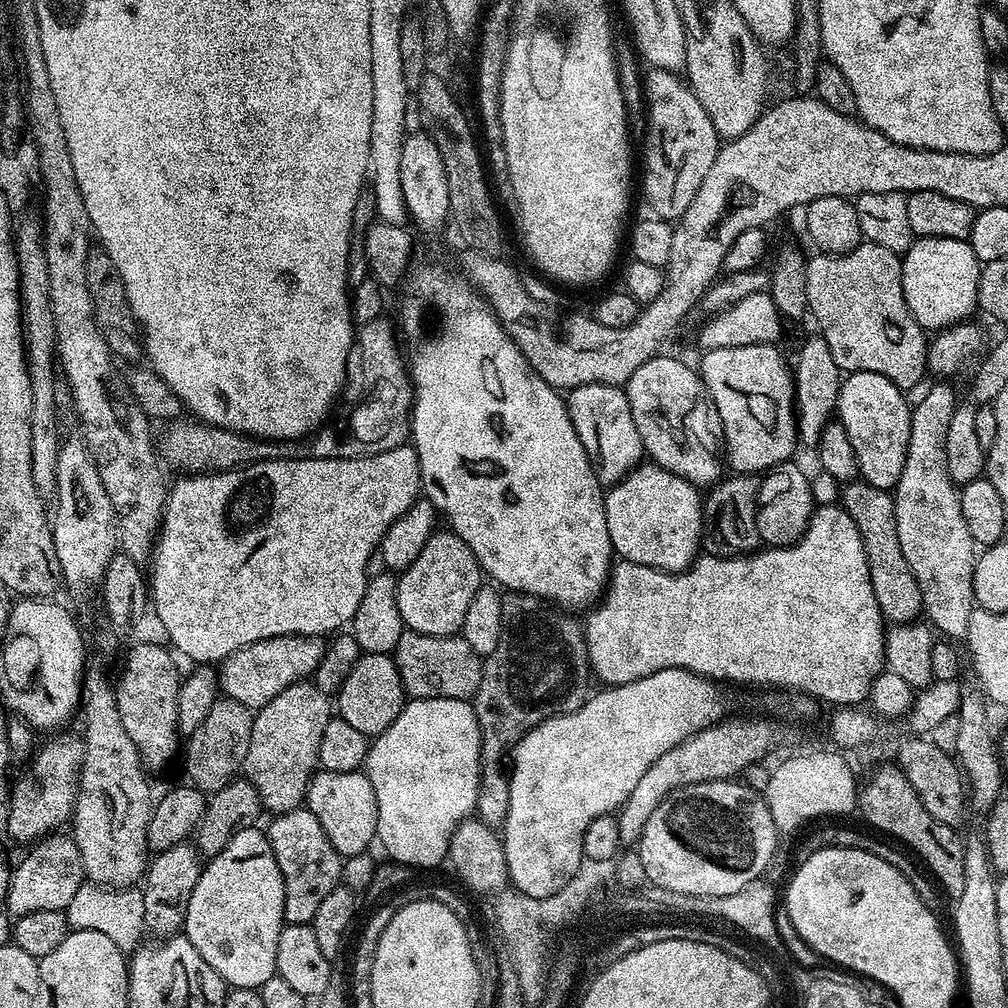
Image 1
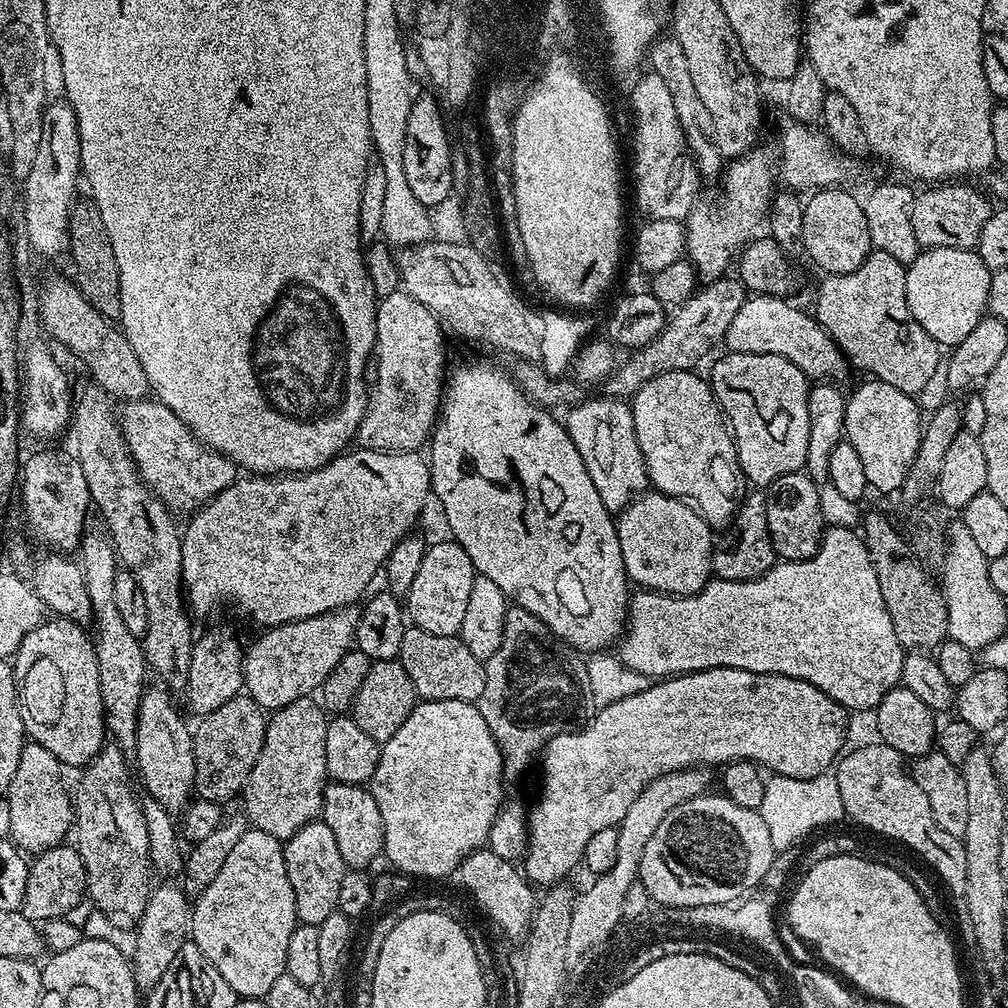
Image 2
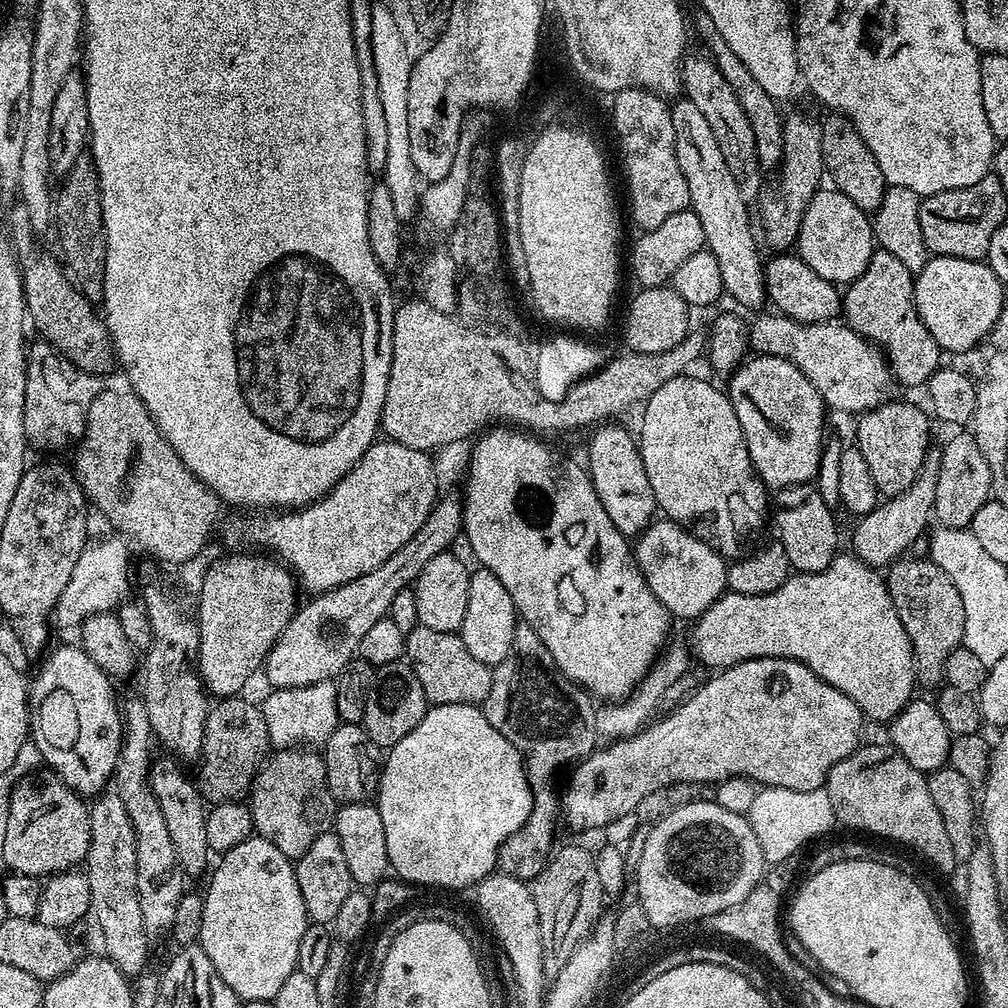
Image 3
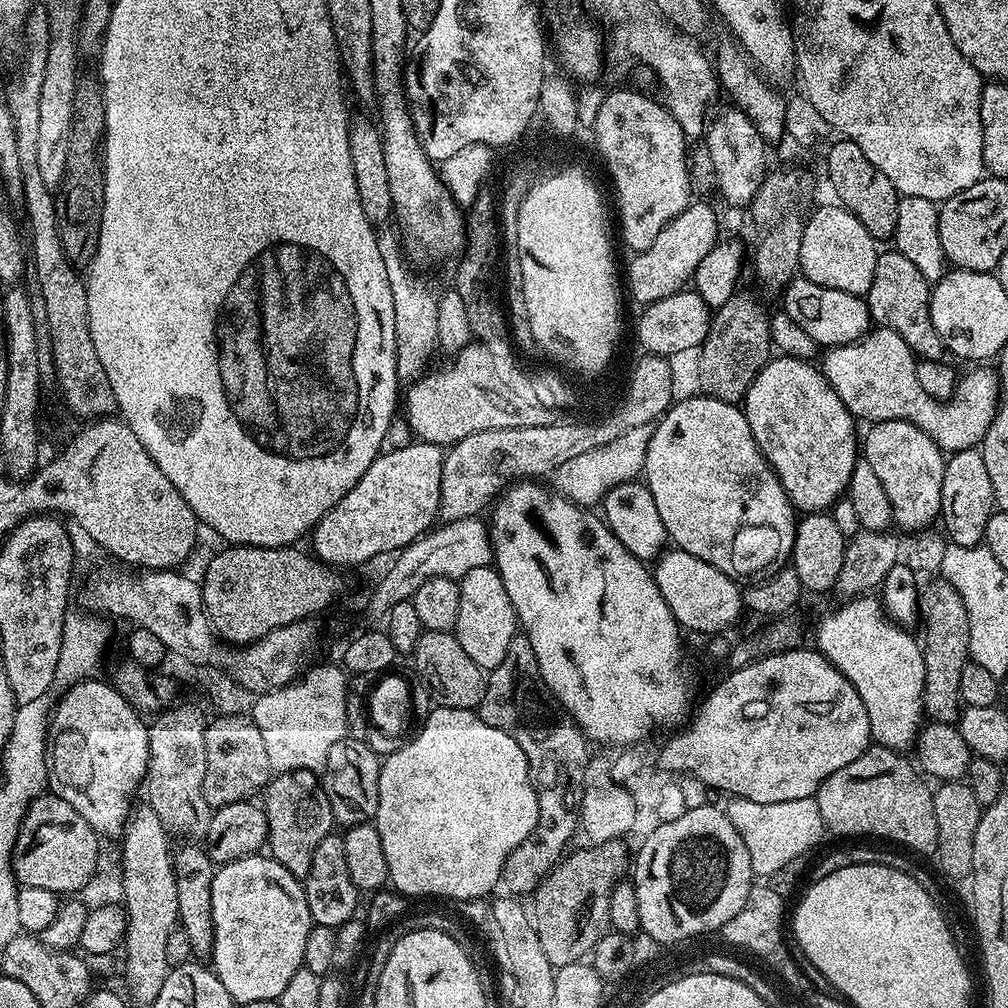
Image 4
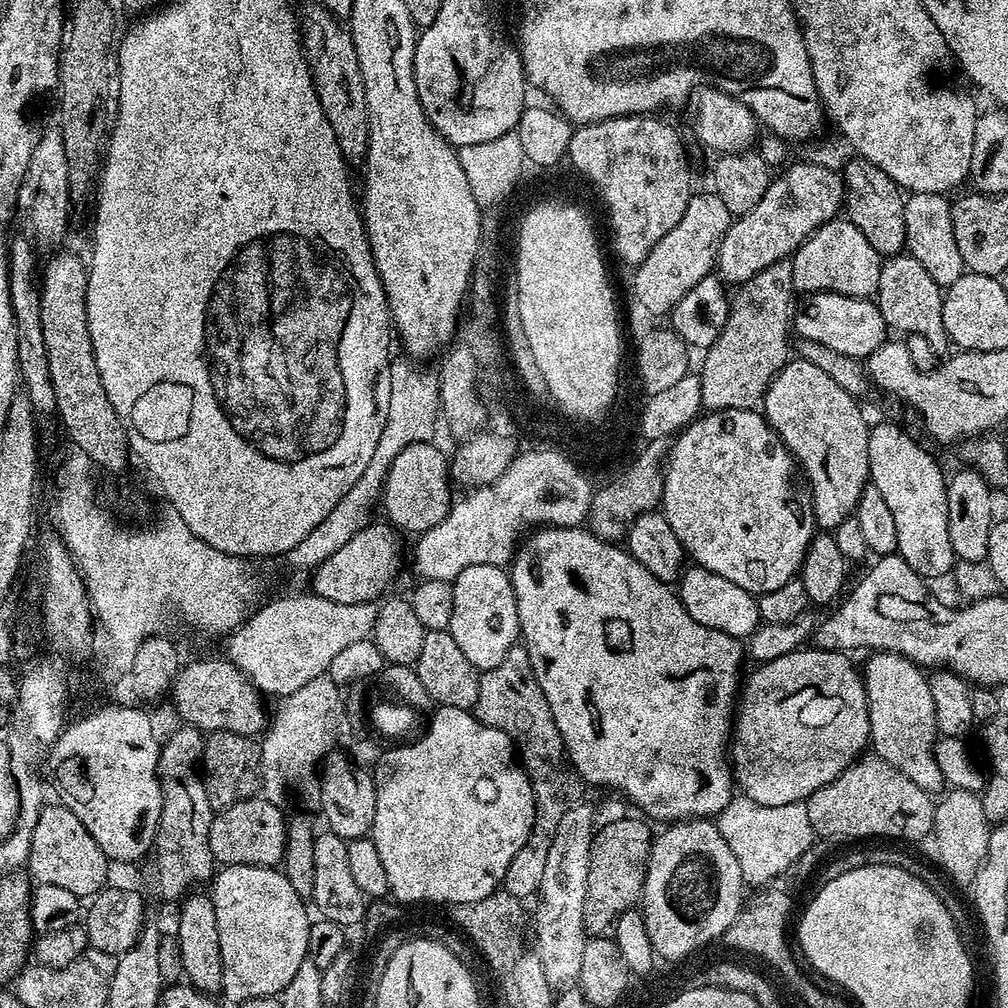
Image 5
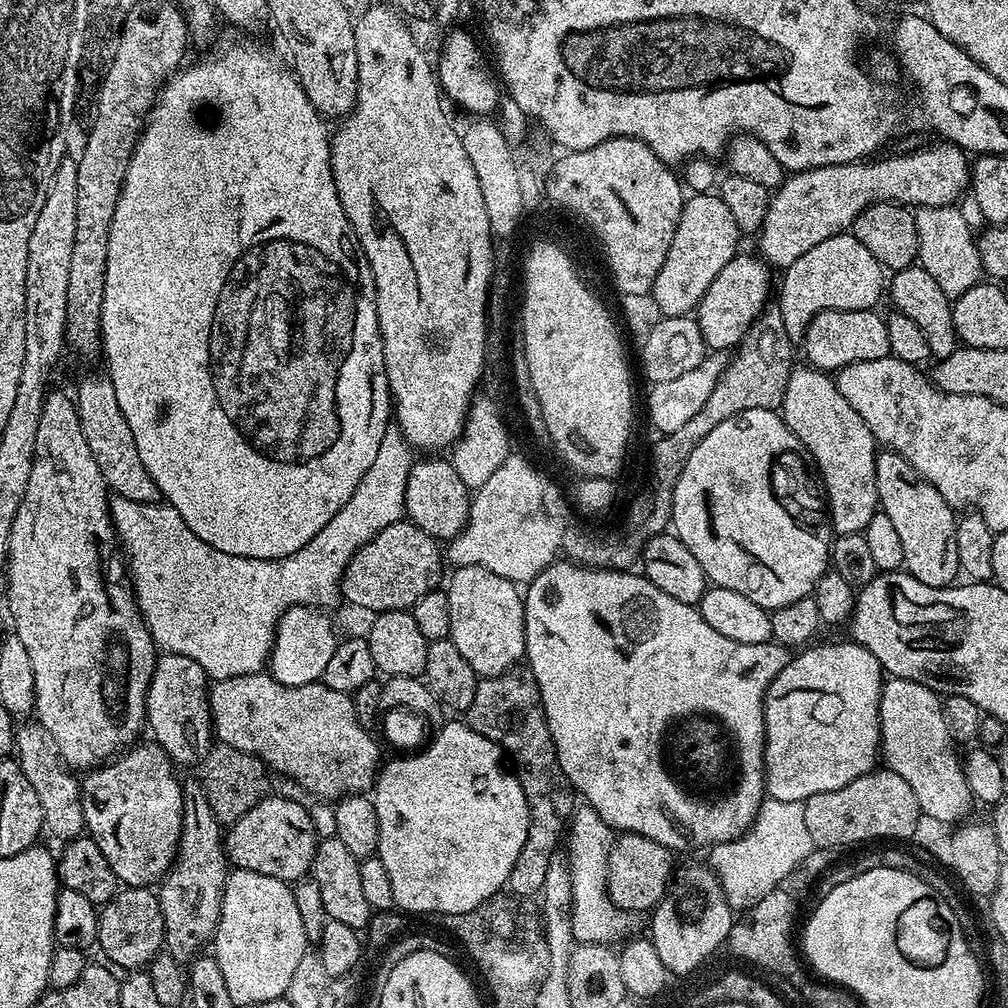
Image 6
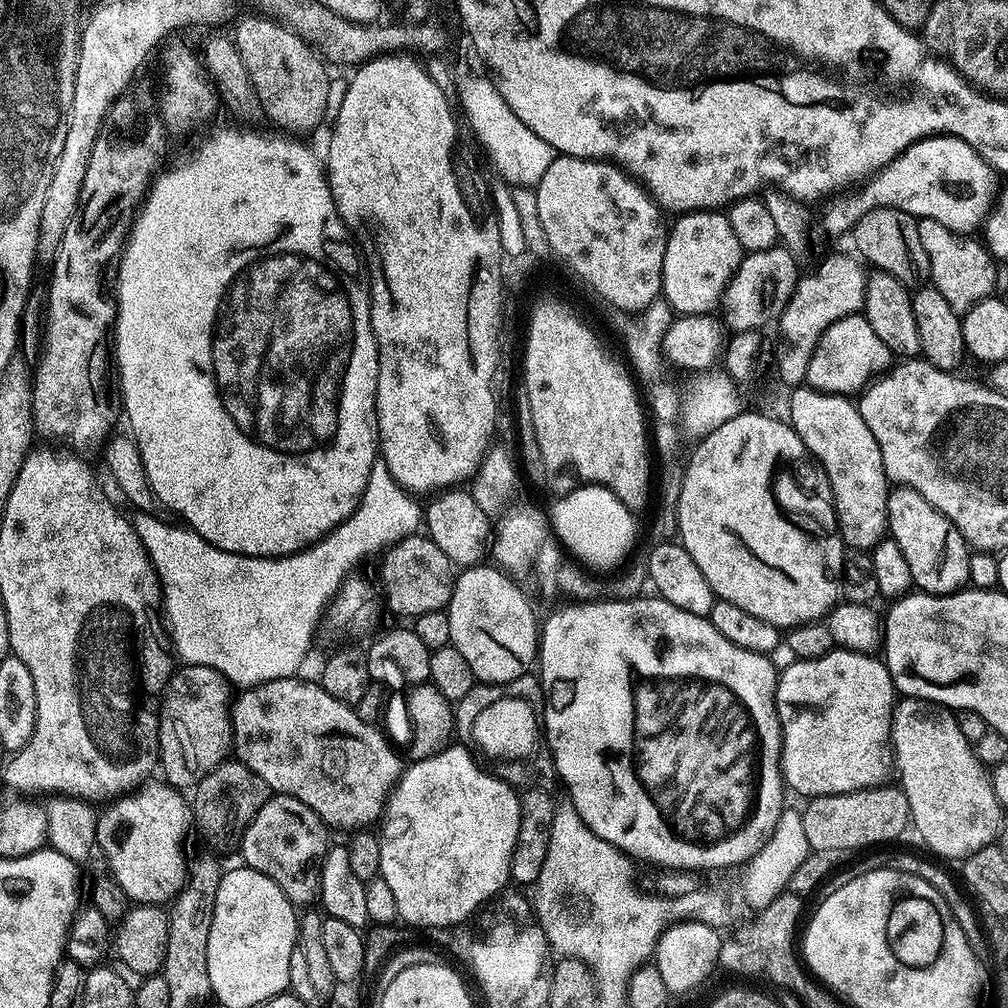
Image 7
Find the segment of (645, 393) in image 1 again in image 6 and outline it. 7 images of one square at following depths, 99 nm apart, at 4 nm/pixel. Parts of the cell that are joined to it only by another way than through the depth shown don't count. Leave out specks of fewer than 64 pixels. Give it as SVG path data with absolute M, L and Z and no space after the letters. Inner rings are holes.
M755 408L742 410L742 414L734 414L734 418L726 418L726 422L714 426L698 446L694 446L694 454L686 458L682 474L678 478L678 486L674 486L672 499L671 531L698 558L698 566L708 575L709 581L717 588L736 590L738 594L746 594L750 602L758 602L758 606L775 610L782 606L790 606L790 602L798 602L802 598L812 596L824 573L829 571L830 557L834 533L826 507L825 497L822 495L822 484L817 473L810 467L810 457L804 451L804 443L788 428L783 415L771 408Z

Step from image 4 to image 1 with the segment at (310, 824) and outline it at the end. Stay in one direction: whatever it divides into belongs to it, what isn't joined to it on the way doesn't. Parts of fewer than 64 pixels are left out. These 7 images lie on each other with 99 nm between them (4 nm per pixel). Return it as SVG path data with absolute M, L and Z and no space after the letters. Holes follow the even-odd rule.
M311 679L300 680L294 686L286 686L286 690L270 698L266 706L255 709L250 730L250 750L246 750L246 762L242 772L257 788L263 807L269 813L289 812L307 801L308 783L312 781L320 763L322 730L326 730L326 722L332 719L333 715L333 701L322 690L318 690L318 686Z

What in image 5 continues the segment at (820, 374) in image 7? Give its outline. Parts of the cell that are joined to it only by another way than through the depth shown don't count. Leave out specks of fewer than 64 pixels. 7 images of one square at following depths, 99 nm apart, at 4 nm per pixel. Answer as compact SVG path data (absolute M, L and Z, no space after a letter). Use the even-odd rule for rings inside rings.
M813 292L807 300L808 305L794 316L794 332L799 339L818 342L826 346L826 350L852 356L858 361L872 356L874 350L889 339L888 323L882 318L875 299L837 292Z

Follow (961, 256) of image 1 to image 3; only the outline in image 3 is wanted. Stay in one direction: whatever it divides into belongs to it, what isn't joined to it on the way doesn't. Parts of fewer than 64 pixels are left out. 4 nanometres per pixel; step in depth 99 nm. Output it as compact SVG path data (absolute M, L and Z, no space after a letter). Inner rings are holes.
M933 255L928 265L914 276L916 282L916 309L930 334L934 334L934 342L945 353L968 352L971 348L979 346L983 340L991 337L998 316L1006 307L1004 301L1005 285L990 270L990 266L984 260L967 260L966 258L954 258L953 256Z

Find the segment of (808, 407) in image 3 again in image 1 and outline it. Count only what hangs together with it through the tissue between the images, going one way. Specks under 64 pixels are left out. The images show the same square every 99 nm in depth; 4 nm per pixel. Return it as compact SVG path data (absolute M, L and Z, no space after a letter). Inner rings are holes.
M776 344L732 346L704 352L700 364L698 363L700 378L708 387L708 397L712 400L718 428L722 433L722 452L726 457L727 467L729 464L733 473L763 474L777 468L779 464L791 461L792 451L798 448L794 376L789 365L788 368L784 365L784 356L778 349Z

